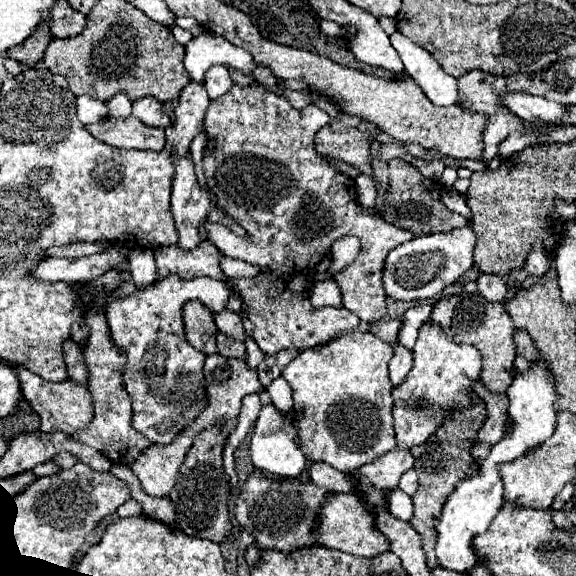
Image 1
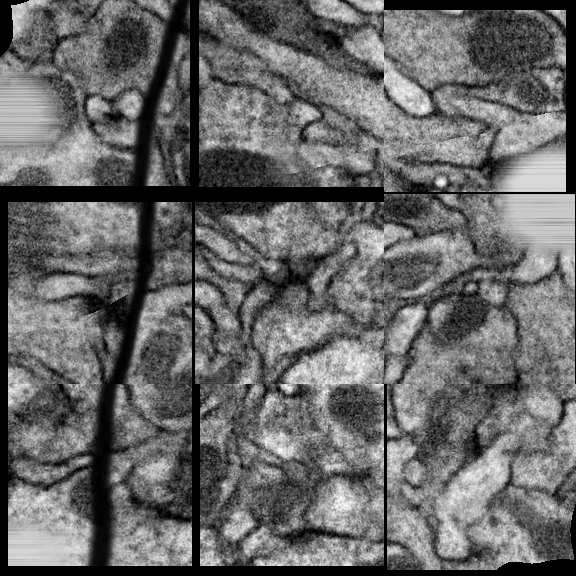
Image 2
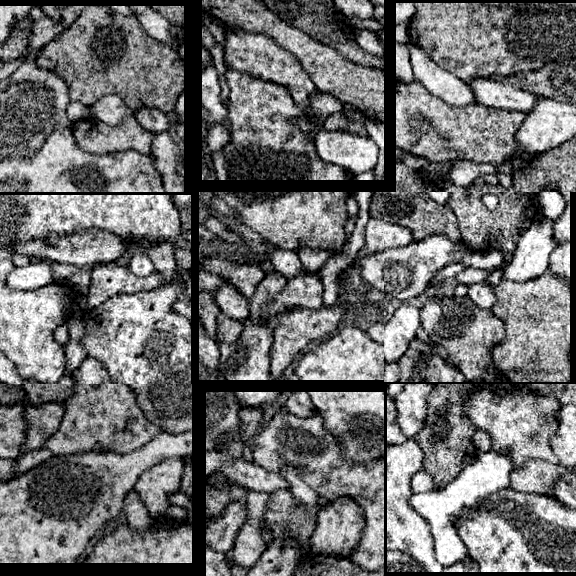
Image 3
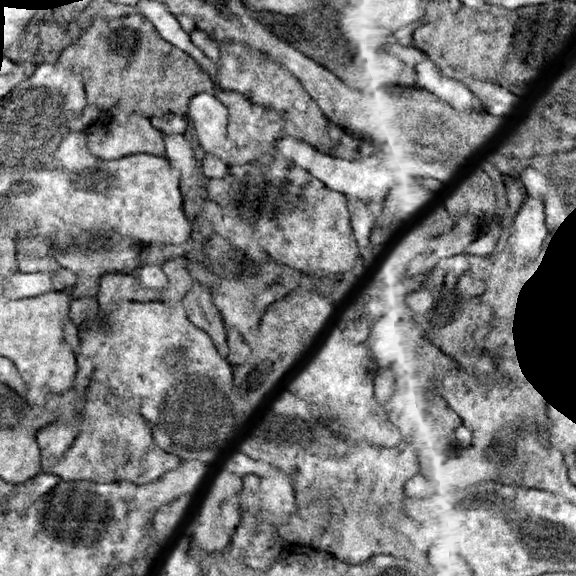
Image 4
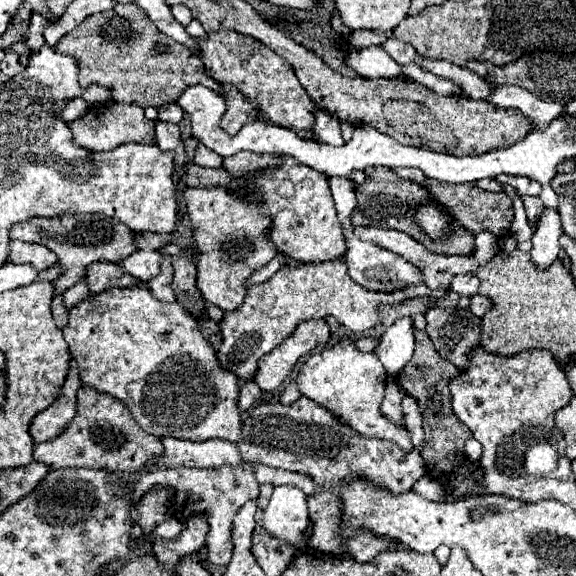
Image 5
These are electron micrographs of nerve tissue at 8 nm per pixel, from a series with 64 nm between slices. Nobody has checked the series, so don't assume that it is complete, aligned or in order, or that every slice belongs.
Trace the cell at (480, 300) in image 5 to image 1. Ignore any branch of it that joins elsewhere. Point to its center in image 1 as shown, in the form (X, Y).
(492, 288)

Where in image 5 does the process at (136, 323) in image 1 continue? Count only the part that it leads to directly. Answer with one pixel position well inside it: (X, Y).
(148, 353)

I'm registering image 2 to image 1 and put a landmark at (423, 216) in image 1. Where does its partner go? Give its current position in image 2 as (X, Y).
(422, 214)

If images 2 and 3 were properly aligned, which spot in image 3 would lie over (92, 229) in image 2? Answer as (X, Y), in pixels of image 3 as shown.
(73, 217)

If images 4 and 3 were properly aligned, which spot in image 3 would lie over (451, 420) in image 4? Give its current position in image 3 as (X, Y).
(465, 428)

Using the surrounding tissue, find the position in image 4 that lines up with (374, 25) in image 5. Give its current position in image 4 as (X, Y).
(386, 32)

